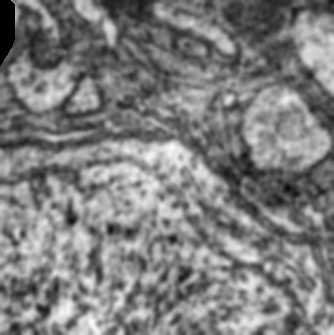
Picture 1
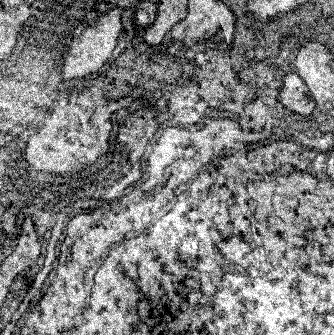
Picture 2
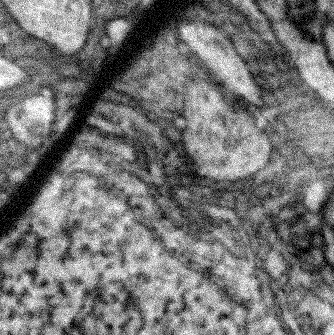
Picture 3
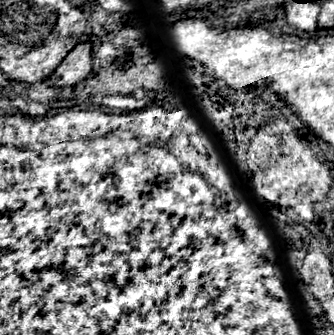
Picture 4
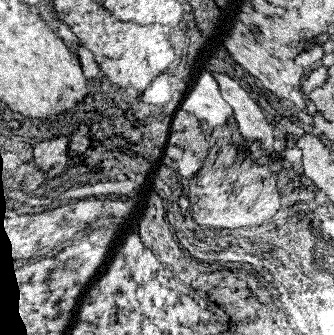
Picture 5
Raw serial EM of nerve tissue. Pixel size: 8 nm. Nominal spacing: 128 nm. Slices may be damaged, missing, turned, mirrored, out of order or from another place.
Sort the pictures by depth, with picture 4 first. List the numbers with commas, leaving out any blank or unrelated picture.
4, 1, 2, 3, 5

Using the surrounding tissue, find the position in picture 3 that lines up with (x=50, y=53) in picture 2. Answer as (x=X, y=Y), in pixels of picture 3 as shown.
(x=236, y=38)

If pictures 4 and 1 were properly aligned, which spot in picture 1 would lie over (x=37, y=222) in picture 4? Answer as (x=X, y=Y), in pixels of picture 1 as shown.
(x=48, y=254)

